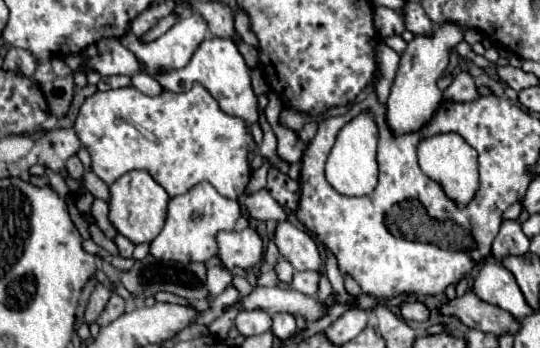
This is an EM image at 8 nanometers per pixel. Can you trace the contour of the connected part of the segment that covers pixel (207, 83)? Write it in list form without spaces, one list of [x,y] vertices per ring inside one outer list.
[[[226,38],[204,40],[184,68],[164,70],[160,74],[154,74],[154,78],[170,92],[188,92],[192,88],[192,84],[198,82],[218,100],[220,108],[226,114],[238,116],[238,118],[246,120],[248,124],[260,122],[260,104],[258,104],[258,96],[254,94],[252,84],[250,84],[250,68],[246,66],[242,54],[238,52],[238,46],[232,40],[226,40]]]

